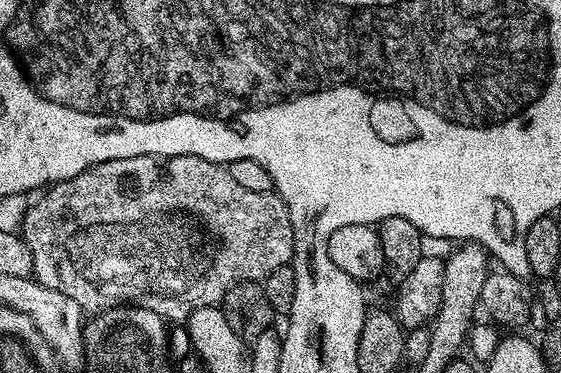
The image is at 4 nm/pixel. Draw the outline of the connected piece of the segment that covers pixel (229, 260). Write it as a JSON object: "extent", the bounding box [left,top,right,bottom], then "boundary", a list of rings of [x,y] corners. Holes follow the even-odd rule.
{"extent":[21,156,295,314],"boundary":[[[154,156],[117,158],[94,164],[92,168],[86,168],[73,178],[50,185],[40,195],[44,196],[36,204],[34,201],[28,207],[21,229],[23,240],[33,254],[34,279],[50,290],[59,290],[66,297],[73,298],[77,306],[87,314],[98,314],[107,311],[108,308],[120,306],[138,306],[147,308],[150,312],[162,313],[167,300],[172,300],[175,304],[189,304],[188,306],[218,305],[223,295],[233,285],[243,280],[262,282],[266,276],[273,274],[273,270],[277,270],[277,266],[290,264],[295,245],[293,222],[289,222],[289,210],[278,192],[272,190],[257,194],[254,190],[245,190],[227,173],[224,165],[214,164],[212,160],[200,156],[168,156],[160,163],[163,164],[160,168],[155,164],[158,163]],[[87,264],[91,264],[91,292],[87,292]]]}

